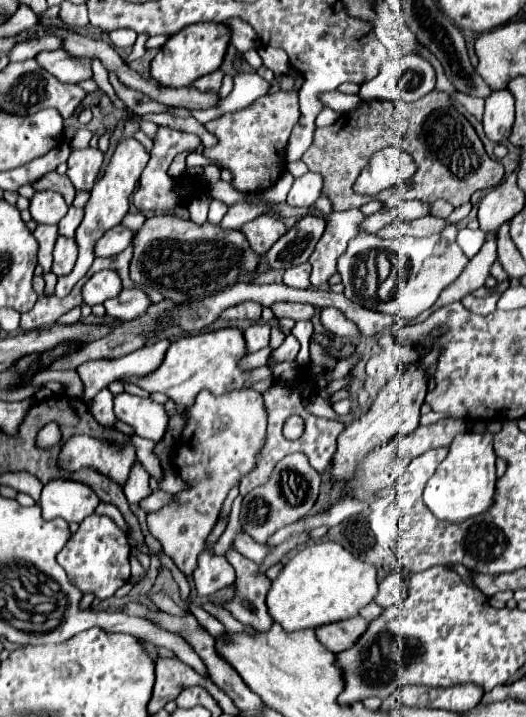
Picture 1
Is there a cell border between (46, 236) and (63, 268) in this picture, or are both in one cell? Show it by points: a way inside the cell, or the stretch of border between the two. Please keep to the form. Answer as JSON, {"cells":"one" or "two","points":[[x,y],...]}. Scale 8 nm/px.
{"cells":"two","points":[[52,270],[53,251],[56,240],[58,239],[59,235]]}

